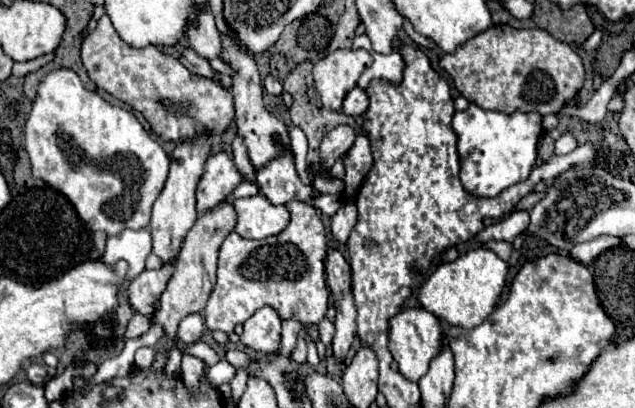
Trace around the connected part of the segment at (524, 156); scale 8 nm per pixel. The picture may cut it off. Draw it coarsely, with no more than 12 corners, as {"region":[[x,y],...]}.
{"region":[[455,113],[459,179],[473,197],[525,181],[539,113]]}

